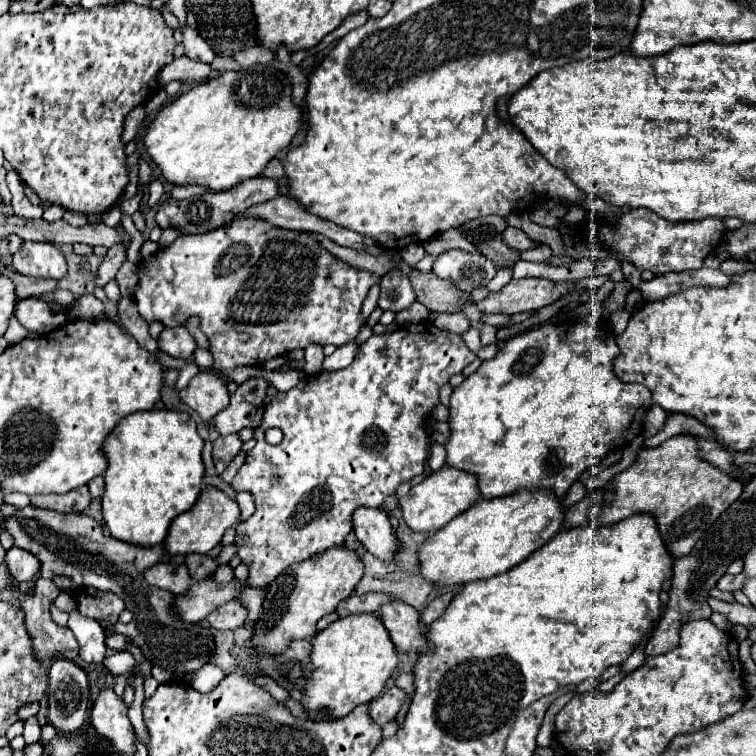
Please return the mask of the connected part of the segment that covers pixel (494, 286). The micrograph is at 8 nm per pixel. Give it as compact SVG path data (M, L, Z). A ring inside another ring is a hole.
M497 269L495 279L487 287L489 287L489 291L501 291L509 281L511 281L511 269L509 271L505 269L505 273L503 273L503 269Z

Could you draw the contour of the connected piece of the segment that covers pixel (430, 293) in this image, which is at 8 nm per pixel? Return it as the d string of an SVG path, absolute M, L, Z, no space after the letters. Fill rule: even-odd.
M413 271L409 275L417 301L423 303L429 311L445 311L445 313L457 313L463 309L465 303L473 303L471 293L461 293L457 297L457 287L453 283L435 277L433 273L421 273Z

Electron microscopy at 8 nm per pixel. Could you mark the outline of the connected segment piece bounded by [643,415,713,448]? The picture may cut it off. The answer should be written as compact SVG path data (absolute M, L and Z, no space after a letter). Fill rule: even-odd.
M669 415L663 429L655 437L646 439L643 442L643 447L657 447L663 441L667 441L669 437L679 435L681 431L689 431L689 433L697 433L705 439L713 439L713 431L707 431L707 427L701 425L697 419L691 419L691 417L685 417L685 415Z

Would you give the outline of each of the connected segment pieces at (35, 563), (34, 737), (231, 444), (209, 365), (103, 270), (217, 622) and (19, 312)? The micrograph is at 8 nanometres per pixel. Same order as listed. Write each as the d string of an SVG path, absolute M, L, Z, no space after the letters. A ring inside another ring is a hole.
M11 547L5 553L5 563L9 569L9 575L13 575L13 583L31 581L39 573L39 559L35 555L29 555L29 551L21 551L19 547Z
M31 717L25 721L25 727L23 731L23 737L25 739L25 745L31 745L31 743L37 743L39 741L39 725L37 725L37 719Z
M225 435L213 443L213 463L219 475L225 471L229 461L239 453L239 449L241 449L239 435Z
M197 349L195 355L193 355L193 361L195 361L201 369L213 369L213 365L215 365L211 353L205 351L205 349Z
M113 245L99 265L99 271L97 271L97 277L95 277L95 287L105 287L117 275L123 261L125 261L125 247Z
M229 601L229 603L223 603L221 607L217 607L217 611L211 611L209 617L203 619L203 623L207 627L213 627L213 629L237 629L243 625L247 617L247 611L243 605L239 605L237 601Z
M37 297L17 301L15 317L25 329L33 333L49 333L67 323L67 317L63 313L53 313L49 303Z

